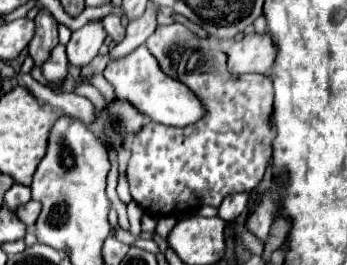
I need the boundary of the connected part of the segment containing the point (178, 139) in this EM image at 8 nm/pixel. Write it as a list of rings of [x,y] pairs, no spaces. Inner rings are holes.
[[[178,22],[170,26],[158,26],[156,32],[148,38],[146,46],[168,76],[184,82],[200,98],[206,114],[198,122],[184,128],[148,122],[134,134],[132,156],[126,174],[130,182],[130,194],[138,202],[138,206],[154,216],[168,216],[178,210],[194,212],[202,206],[218,208],[228,194],[256,188],[266,172],[266,164],[272,158],[272,80],[264,74],[232,74],[222,50],[210,48],[206,40],[200,40],[194,32]]]

